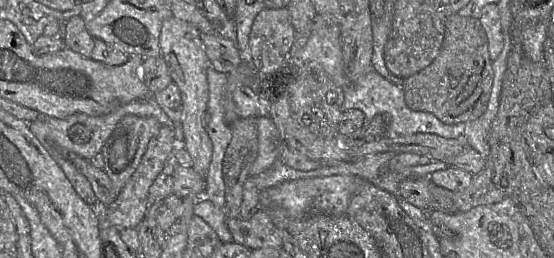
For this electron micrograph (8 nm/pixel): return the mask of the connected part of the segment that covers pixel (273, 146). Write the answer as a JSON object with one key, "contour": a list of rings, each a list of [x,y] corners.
{"contour":[[[270,116],[256,119],[258,131],[258,153],[249,170],[249,176],[254,177],[269,169],[278,161],[281,135]]]}

